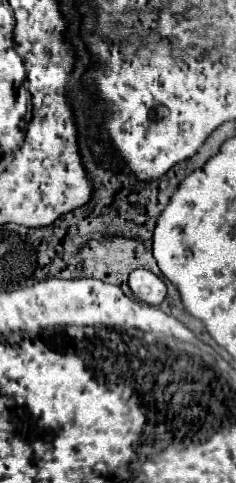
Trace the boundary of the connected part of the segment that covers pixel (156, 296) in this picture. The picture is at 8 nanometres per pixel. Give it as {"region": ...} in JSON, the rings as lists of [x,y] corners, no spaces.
{"region":[[[134,270],[128,278],[128,284],[136,298],[152,306],[158,306],[166,296],[166,284],[148,270]]]}

